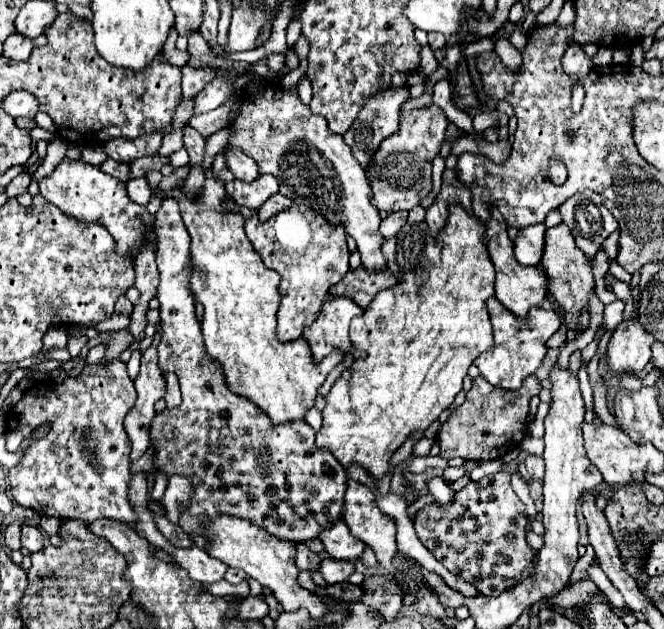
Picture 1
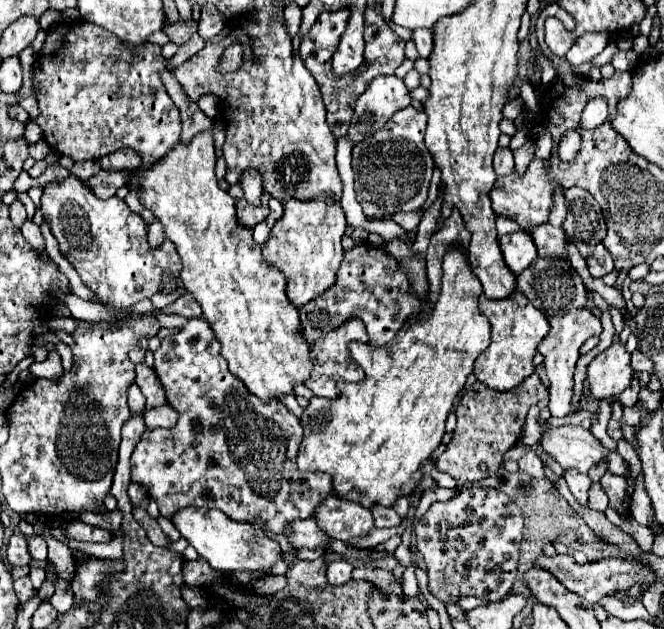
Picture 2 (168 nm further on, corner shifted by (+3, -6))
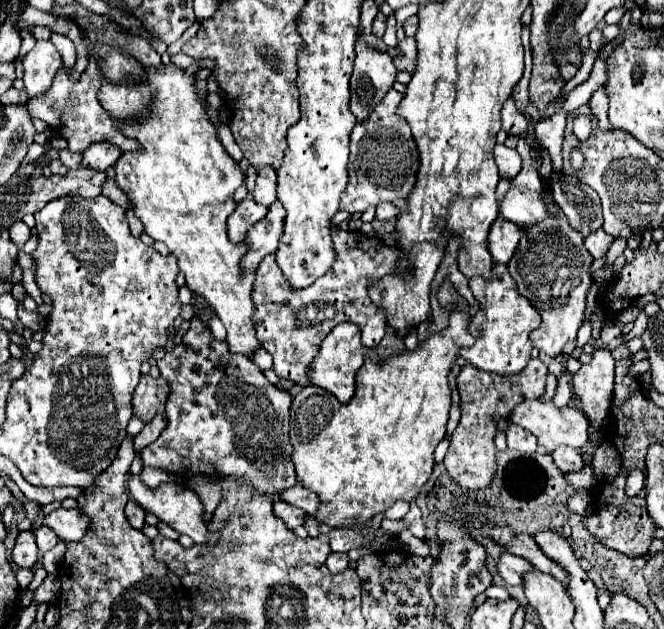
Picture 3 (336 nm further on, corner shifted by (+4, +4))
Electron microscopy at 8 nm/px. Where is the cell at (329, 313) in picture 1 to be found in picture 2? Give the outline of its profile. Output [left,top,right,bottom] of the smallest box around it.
[306,318,368,398]

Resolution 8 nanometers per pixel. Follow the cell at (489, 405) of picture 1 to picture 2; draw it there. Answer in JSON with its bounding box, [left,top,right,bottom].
[436,374,548,484]

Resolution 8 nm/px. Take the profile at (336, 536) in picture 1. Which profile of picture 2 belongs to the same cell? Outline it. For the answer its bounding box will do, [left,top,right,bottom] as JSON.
[288,518,332,552]

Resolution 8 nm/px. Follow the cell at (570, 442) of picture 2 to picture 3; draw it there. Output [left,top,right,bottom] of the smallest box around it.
[509,400,585,452]

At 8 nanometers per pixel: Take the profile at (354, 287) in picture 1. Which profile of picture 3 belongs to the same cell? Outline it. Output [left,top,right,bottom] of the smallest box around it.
[255,228,397,386]

